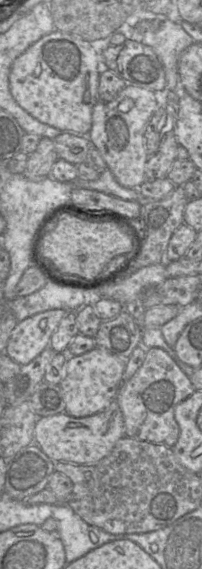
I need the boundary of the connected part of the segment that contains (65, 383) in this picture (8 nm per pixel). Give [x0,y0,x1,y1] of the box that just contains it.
[59,346,127,418]

